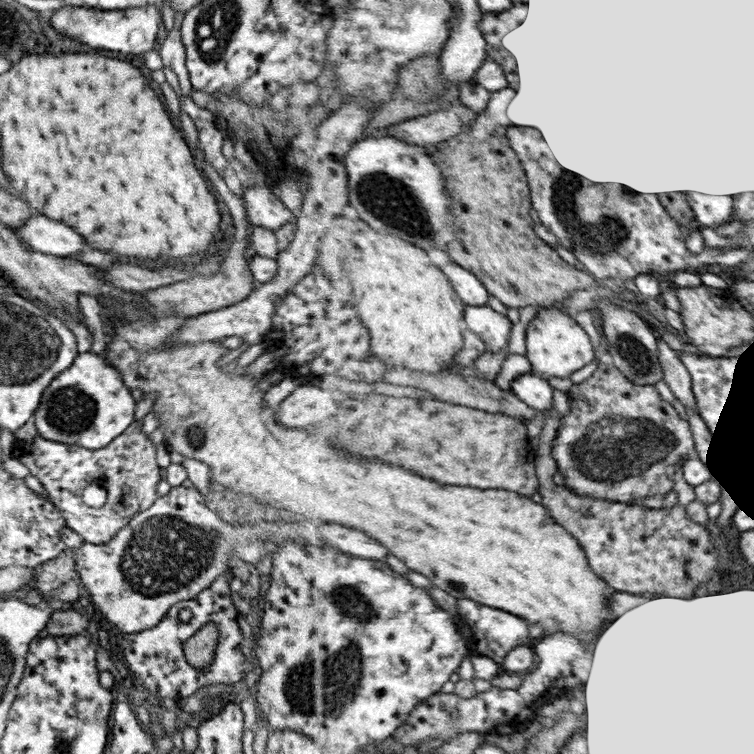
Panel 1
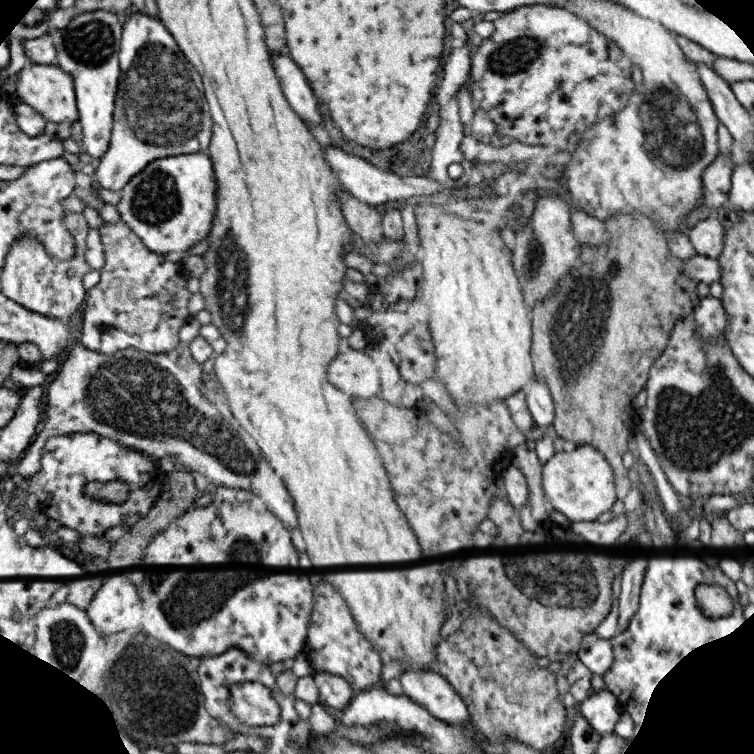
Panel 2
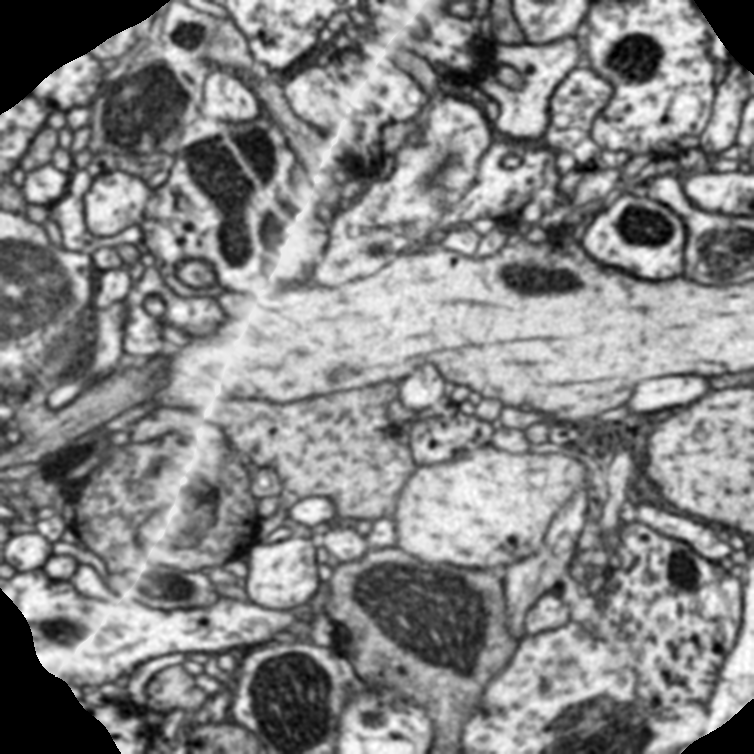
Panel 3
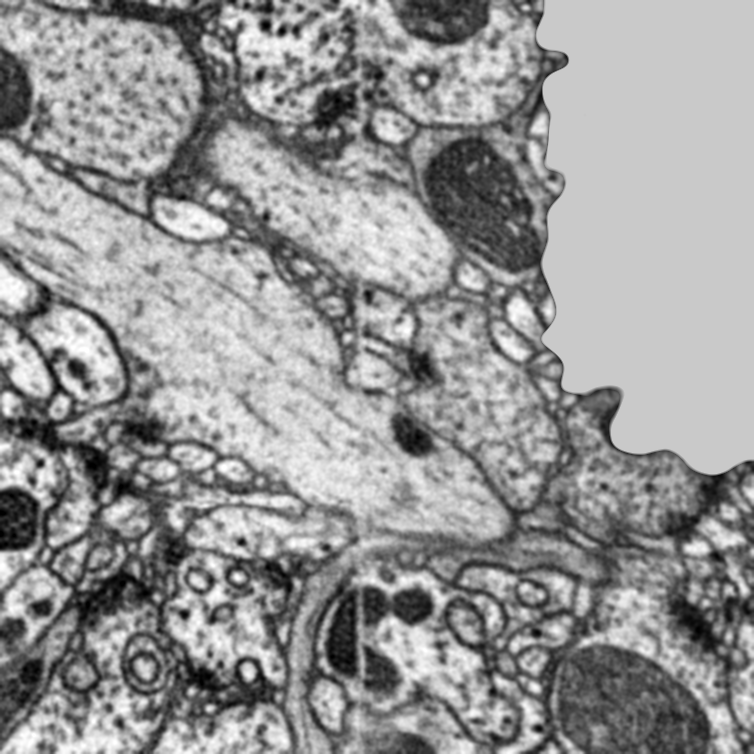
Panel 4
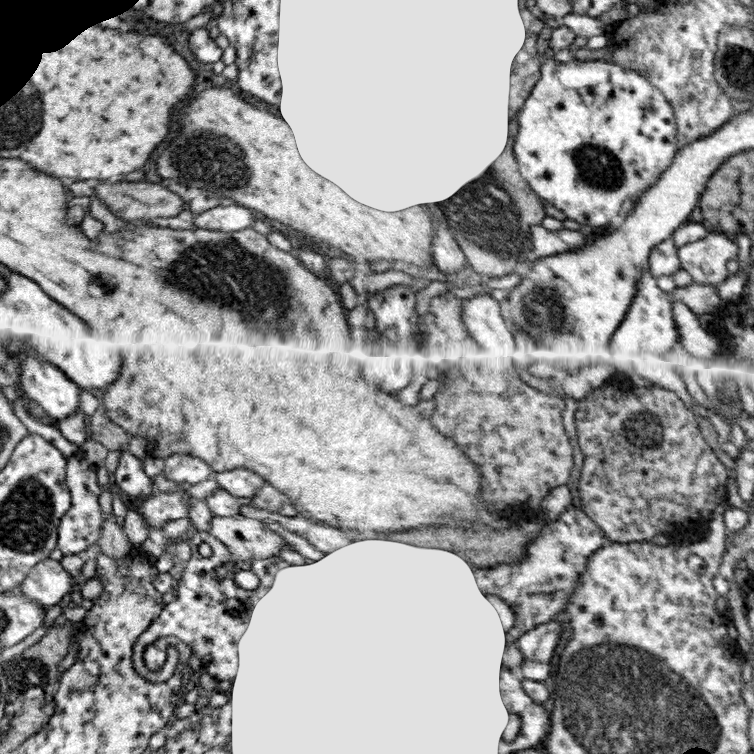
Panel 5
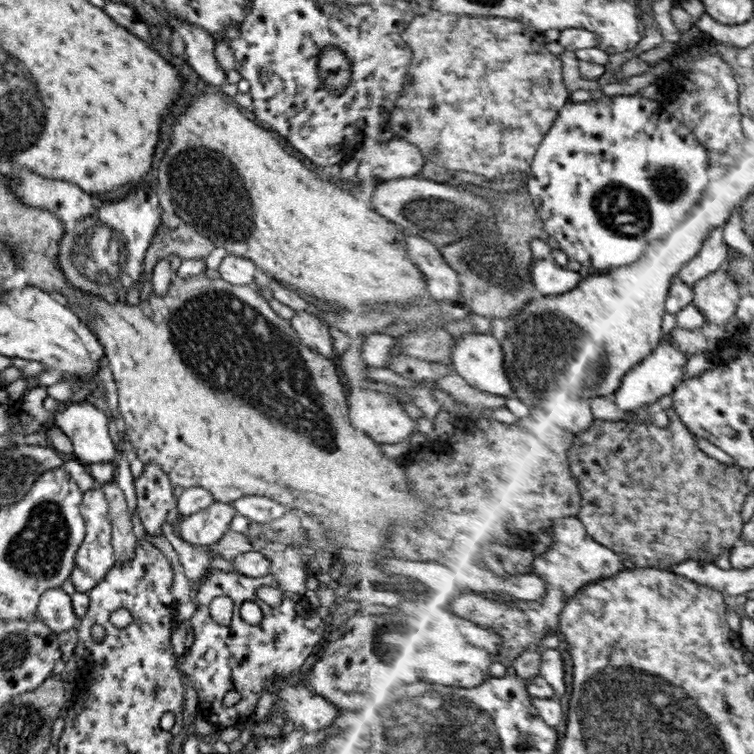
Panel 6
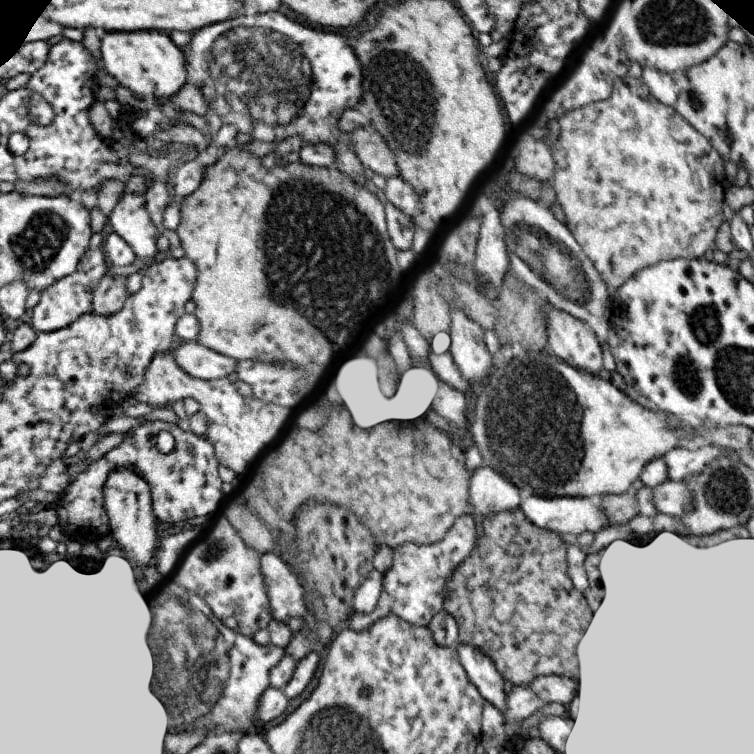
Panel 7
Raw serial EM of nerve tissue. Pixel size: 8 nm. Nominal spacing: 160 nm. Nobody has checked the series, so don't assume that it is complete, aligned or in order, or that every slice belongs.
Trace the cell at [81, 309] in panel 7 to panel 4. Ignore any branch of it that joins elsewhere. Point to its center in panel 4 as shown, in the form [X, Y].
[86, 469]

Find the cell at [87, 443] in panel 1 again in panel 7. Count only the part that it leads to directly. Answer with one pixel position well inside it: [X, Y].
[149, 64]

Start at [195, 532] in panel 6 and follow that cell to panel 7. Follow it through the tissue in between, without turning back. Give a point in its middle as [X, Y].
[193, 358]

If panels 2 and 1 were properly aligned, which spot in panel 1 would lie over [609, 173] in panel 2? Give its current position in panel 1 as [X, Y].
[365, 80]

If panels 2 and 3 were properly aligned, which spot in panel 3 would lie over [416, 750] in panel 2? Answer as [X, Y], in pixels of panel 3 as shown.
[32, 363]

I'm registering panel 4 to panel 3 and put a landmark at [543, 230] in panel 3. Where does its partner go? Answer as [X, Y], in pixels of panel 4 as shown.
[159, 431]

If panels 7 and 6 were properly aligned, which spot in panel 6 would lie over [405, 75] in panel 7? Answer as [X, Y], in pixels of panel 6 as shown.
[199, 164]

